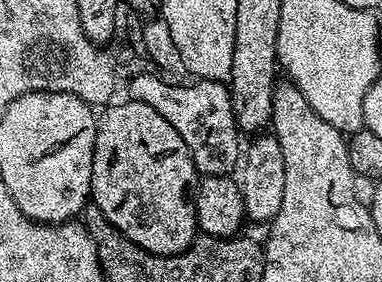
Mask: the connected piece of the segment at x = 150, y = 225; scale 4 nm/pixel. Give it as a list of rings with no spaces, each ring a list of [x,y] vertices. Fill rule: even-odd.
[[[129,98],[123,100],[123,104],[114,102],[103,107],[97,117],[98,129],[96,130],[96,146],[94,147],[94,157],[92,158],[92,182],[90,183],[92,203],[100,206],[100,214],[104,214],[104,218],[108,218],[108,222],[112,222],[112,226],[116,226],[116,230],[120,230],[120,234],[124,234],[144,250],[148,250],[157,256],[175,256],[184,250],[188,250],[199,235],[196,214],[194,213],[193,194],[200,179],[200,173],[194,167],[188,146],[184,146],[184,138],[180,138],[180,134],[176,134],[176,129],[166,119],[160,118],[160,114],[156,114],[156,110],[152,110],[152,106],[148,106],[144,102]]]

